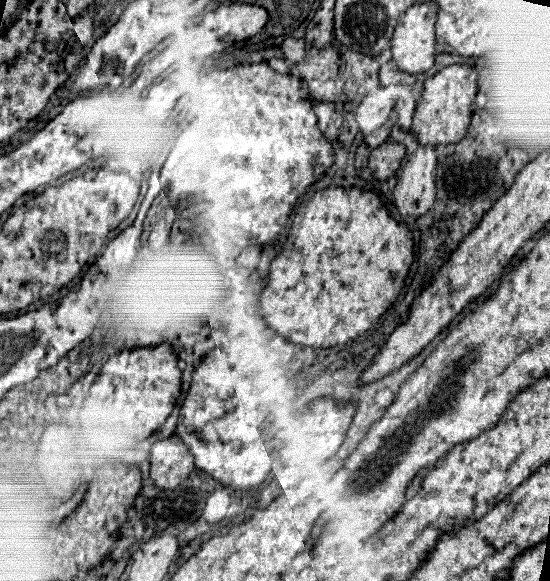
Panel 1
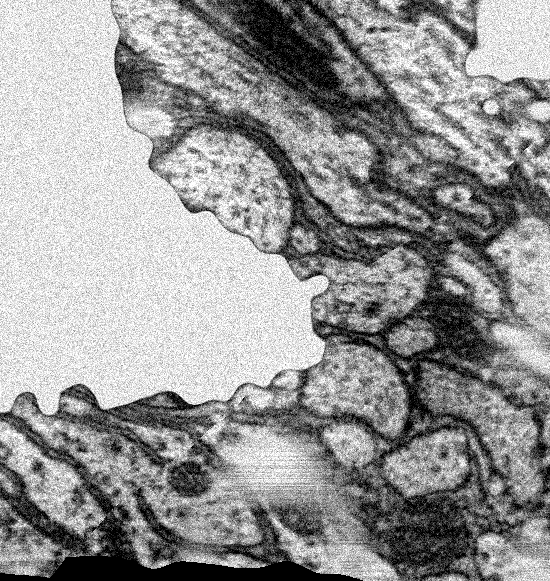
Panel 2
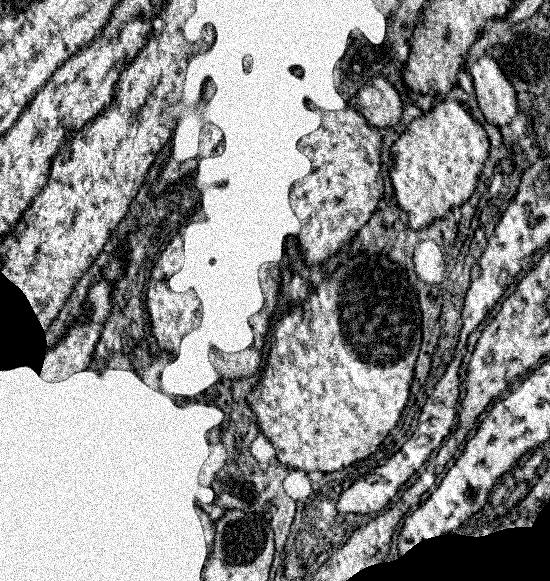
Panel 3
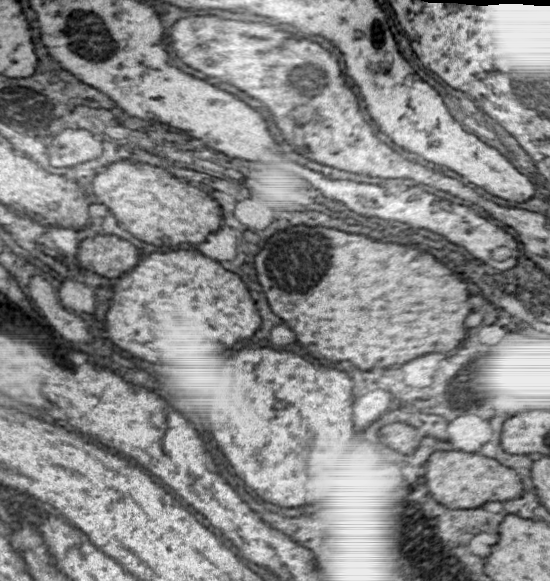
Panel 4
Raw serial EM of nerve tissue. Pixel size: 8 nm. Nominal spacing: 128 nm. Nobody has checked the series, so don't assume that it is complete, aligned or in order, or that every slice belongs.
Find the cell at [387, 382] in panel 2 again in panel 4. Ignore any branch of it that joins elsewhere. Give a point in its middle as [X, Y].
[150, 201]

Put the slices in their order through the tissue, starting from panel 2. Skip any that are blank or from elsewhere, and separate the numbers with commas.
2, 1, 3, 4

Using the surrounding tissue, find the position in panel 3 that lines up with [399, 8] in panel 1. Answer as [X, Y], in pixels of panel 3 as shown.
[218, 556]

